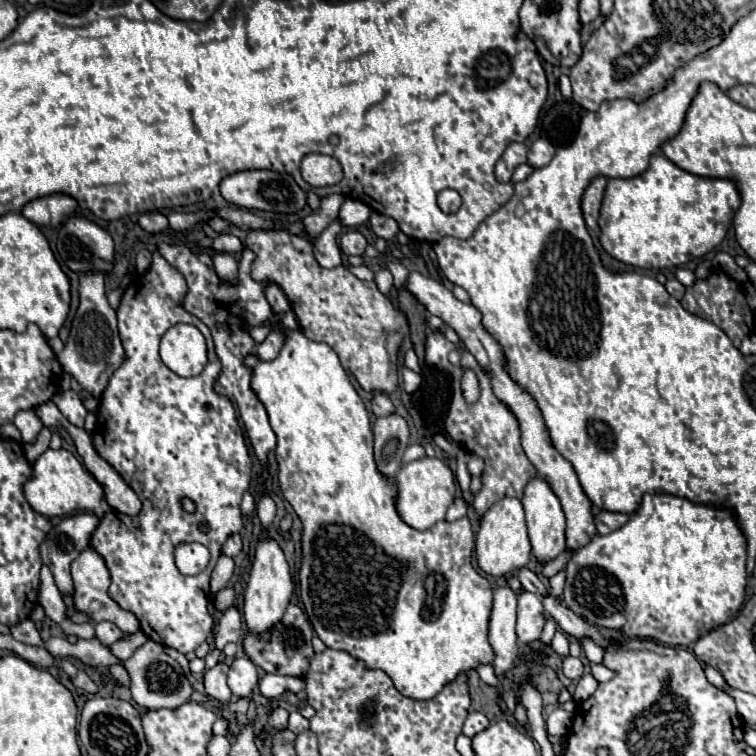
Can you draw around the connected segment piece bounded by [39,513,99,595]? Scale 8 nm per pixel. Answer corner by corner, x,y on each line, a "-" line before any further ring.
93,513
67,517
59,525
55,525
49,531
47,539
39,545
41,559
43,563
49,565
61,595
73,595
75,587
73,587
69,565
81,553
81,549
89,545
97,525
99,519

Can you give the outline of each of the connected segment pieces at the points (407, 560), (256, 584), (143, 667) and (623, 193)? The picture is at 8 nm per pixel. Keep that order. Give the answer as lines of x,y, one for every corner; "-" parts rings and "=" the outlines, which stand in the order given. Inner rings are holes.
291,331
275,361
259,361
255,357
247,357
245,363
253,371
251,387
257,393
257,397
261,399
261,403
265,405
265,409
269,413
269,423
271,423
275,435
277,435
275,455
277,455
277,463
279,463
281,491
303,523
303,533
301,533
303,561
301,561
301,571
299,571
301,601
305,605
309,621
315,627
319,639
327,647
345,649
351,655
355,655
357,659
363,659
367,663
367,667
371,667
371,669
385,671
393,679
397,691
401,691
405,697
411,697
411,699
433,699
445,685
453,683
459,675
463,675
463,673
467,675
471,669
477,669
479,665
493,665
495,651
489,643
489,619
491,619
491,611
493,611
493,587
485,579
485,575
481,575
471,563
473,561
473,547
475,547
471,523
469,523
467,517
463,517
463,519
457,519
453,523
439,521
427,531
417,531
417,529
409,527
399,517
399,513
395,509
397,481
393,477
385,477
377,469
377,463
375,463
375,457
373,457
373,431
371,431
371,423
369,423
369,413
367,413
361,397
353,389
345,369
341,367
337,353
327,343
315,343
315,341
307,339
301,331
=
263,535
257,543
251,575
249,575
249,581
247,581
247,587
245,587
243,615
245,615
249,631
267,639
269,627
273,627
283,617
283,611
287,609
287,605
291,601
291,595
293,595
293,579
291,579
285,555
283,555
279,543
273,537
=
147,641
145,645
141,645
125,663
123,663
131,675
131,693
137,705
157,711
157,709
179,709
181,705
185,705
187,701
191,701
193,695
193,687
189,683
189,679
185,677
181,665
171,659
169,655
165,655
163,645
155,643
155,641
=
653,155
651,157
651,163
647,167
645,173
637,175
637,177
631,177
631,179
609,179
607,181
607,187
605,187
605,195
603,195
603,205
601,205
601,215
599,215
599,243
603,247
603,251
607,255
611,255
613,259
625,263
625,265
631,265
631,267
639,267
639,269
675,269
675,267
683,267
683,265
689,265
693,259
699,259
703,257
705,253
709,253
711,249
715,249
723,239
725,239
725,233
727,233
727,227
735,215
735,211
739,209
741,205
741,199
739,199
739,193
735,189
735,185
729,181
729,179
707,179
707,177
697,177
697,175
691,175
683,169
679,169
675,163
671,163
665,155

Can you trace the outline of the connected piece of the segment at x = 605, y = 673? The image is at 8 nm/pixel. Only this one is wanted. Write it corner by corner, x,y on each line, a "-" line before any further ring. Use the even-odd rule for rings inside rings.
593,665
593,667
591,667
591,673
593,673
593,677
595,677
599,683
609,681
609,679
613,679
613,677
615,677
615,671
607,669
605,665

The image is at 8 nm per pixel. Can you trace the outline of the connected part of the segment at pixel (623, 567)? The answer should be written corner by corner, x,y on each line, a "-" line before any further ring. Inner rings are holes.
643,495
639,509
629,517
629,521
623,527
615,529
609,535
595,535
585,547
575,551
575,555
571,557
571,563
567,563
567,569
565,569
567,581
565,581
563,601
565,601
565,607
569,607
575,615
587,619
589,623
593,623
599,629
619,631
625,637
653,639
653,641
659,641
661,645
667,645
667,647
685,647
685,645
691,645
693,641
697,641
699,637
707,635
711,629
727,623
739,611
743,597
745,597
745,585
747,585
745,547
747,547
747,543
745,543
743,533
739,531
739,527
735,523
735,515
731,515
731,511
713,509
713,507
699,507
687,499
679,499
673,495

